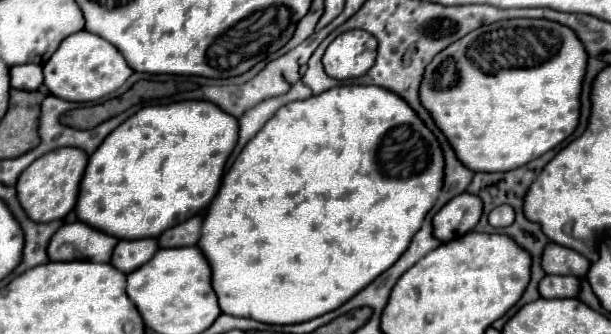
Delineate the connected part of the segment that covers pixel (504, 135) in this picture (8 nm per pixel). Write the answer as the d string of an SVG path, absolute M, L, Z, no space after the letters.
M502 20L480 26L452 42L426 66L420 82L420 102L430 112L456 152L472 172L508 172L564 142L578 126L580 84L586 72L586 50L574 32L550 20Z

